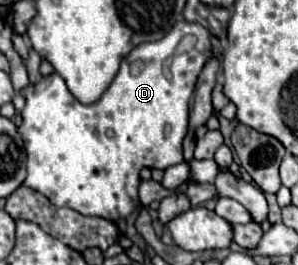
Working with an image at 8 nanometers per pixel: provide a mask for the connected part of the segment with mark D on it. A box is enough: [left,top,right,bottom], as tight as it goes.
[19,23,211,221]

